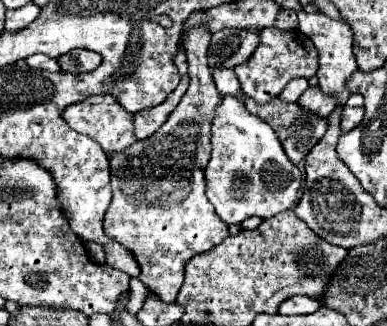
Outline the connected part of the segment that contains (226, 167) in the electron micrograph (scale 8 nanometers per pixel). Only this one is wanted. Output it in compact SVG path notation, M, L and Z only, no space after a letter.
M224 96L212 122L212 158L204 170L206 196L226 224L240 224L250 216L272 218L294 206L300 170L288 160L276 132L250 114L242 100Z

